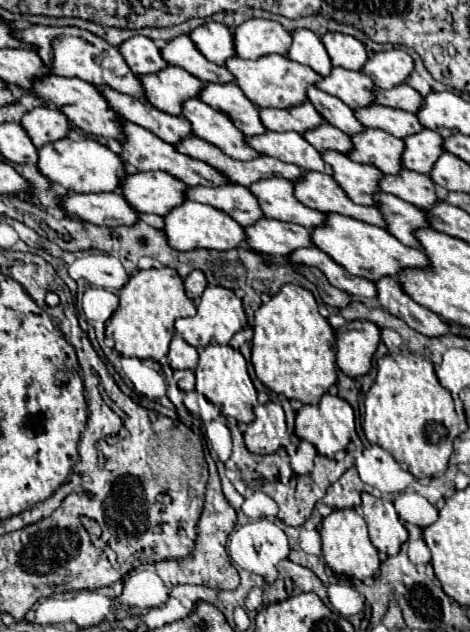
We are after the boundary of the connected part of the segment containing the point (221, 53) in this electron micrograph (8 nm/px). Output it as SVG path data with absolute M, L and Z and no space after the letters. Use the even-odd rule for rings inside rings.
M207 21L205 25L197 27L197 31L193 31L193 35L189 35L197 49L213 63L217 65L225 65L227 59L235 57L235 33L223 25L223 23L215 23L215 21Z

